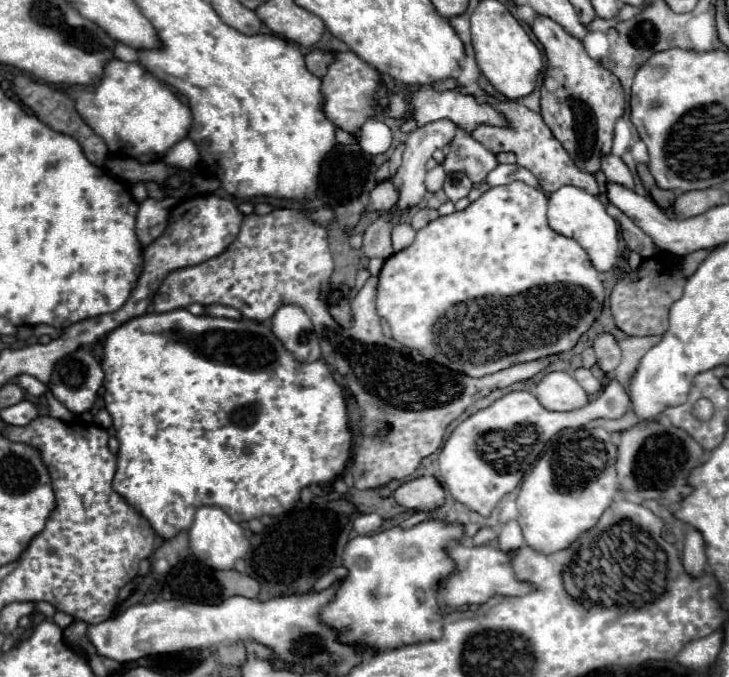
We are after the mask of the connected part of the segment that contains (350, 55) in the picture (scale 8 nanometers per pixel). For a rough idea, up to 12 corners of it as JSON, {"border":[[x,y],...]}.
{"border":[[337,51],[321,93],[327,119],[355,135],[375,115],[379,71]]}

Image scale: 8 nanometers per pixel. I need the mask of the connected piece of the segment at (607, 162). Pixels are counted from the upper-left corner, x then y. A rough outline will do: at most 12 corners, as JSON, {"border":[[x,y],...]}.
{"border":[[615,155],[601,161],[609,183],[633,189],[629,167]]}

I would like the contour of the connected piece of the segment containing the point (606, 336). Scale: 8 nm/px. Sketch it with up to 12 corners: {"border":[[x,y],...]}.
{"border":[[611,333],[593,341],[597,365],[611,373],[621,361],[621,349]]}

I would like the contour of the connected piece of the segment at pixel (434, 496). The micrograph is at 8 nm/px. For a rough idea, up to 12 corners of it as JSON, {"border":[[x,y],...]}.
{"border":[[435,477],[399,485],[395,501],[405,509],[443,507],[445,493]]}

